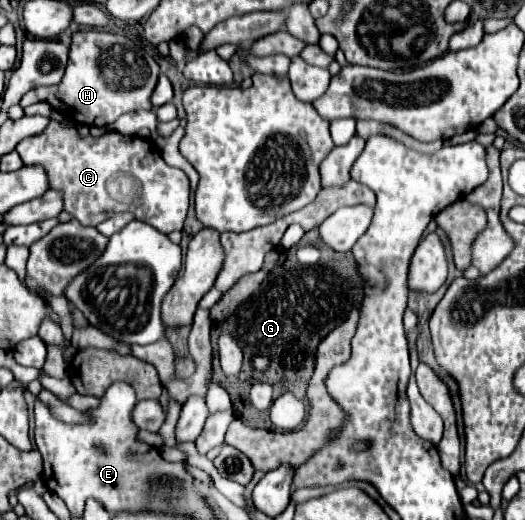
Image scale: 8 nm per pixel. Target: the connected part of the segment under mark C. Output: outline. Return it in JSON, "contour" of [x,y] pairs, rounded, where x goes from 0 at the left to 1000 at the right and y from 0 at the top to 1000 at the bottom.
{"contour":[[[95,235],[88,254],[42,269],[30,292],[50,319],[80,315],[88,323],[95,358],[126,369],[126,408],[156,435],[187,435],[221,408],[248,404],[263,423],[309,450],[347,442],[358,408],[362,346],[347,327],[320,319],[301,281],[286,269],[225,254],[202,254],[190,265],[152,265],[145,246],[114,246],[110,235]]]}

